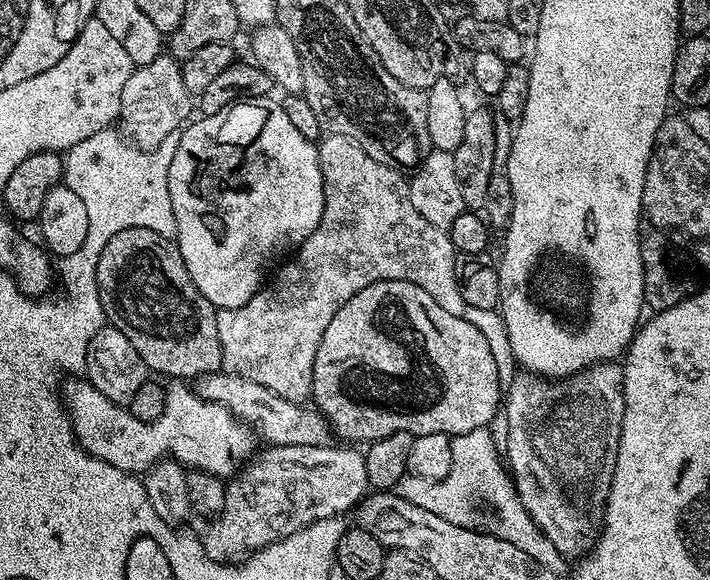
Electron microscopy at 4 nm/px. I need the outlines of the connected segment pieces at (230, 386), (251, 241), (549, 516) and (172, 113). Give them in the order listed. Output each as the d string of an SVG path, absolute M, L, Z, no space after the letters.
M211 372L195 381L194 391L204 401L217 404L242 424L247 424L257 437L260 436L272 446L310 446L317 443L320 427L325 427L326 420L315 407L303 408L303 403L287 400L274 390L262 386L258 382L250 382L231 372Z
M237 102L225 112L219 112L213 116L201 115L200 120L193 119L179 133L174 162L171 163L168 189L170 190L170 202L174 206L174 218L176 219L174 239L176 245L180 247L182 262L186 262L186 270L190 274L194 286L198 286L198 290L203 296L218 310L240 308L246 302L250 302L250 298L254 298L254 294L260 291L269 279L270 271L268 272L268 268L273 267L272 269L275 269L289 253L299 249L300 245L306 242L306 238L310 238L310 234L314 234L314 230L319 226L320 219L324 217L326 211L324 171L320 165L319 147L309 137L304 136L302 130L298 130L290 122L290 117L284 106L264 103L268 102Z
M605 362L603 364L594 364L591 368L586 368L582 372L569 375L559 382L553 382L547 378L540 378L537 379L540 381L534 383L535 377L533 375L519 375L520 376L513 378L512 385L510 385L509 388L507 385L506 405L502 410L503 417L508 420L508 432L506 435L508 456L506 452L506 464L510 469L511 475L514 477L516 490L520 495L521 502L525 504L529 516L540 531L544 533L546 538L548 538L565 557L572 558L572 556L576 555L576 557L579 557L581 553L589 547L590 541L593 539L594 533L601 523L608 502L608 491L610 490L612 479L614 478L614 466L616 465L616 455L618 454L618 446L620 445L622 422L624 421L624 370L619 363Z
M161 54L154 58L154 62L133 67L122 90L118 126L122 136L130 143L151 150L166 142L166 138L176 136L189 123L192 108L194 112L194 96L186 90L181 61L170 54Z

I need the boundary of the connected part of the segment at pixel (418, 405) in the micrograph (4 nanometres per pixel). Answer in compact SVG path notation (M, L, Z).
M379 280L377 284L366 286L340 307L338 314L326 328L326 334L318 346L318 354L314 358L314 374L312 375L312 395L315 407L319 409L329 425L333 424L337 432L345 436L345 441L368 440L375 442L386 438L395 432L409 432L411 436L425 436L426 434L446 434L457 437L476 431L479 428L487 429L496 420L502 408L502 384L500 388L500 364L496 361L494 346L491 344L469 320L463 316L449 314L442 310L422 286L414 286L414 282L405 280Z

